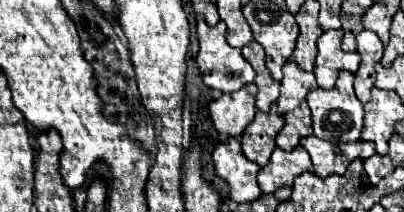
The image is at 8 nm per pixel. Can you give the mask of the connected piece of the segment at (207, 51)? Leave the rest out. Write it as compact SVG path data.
M196 16L198 22L198 42L200 42L200 52L198 52L198 68L202 74L202 80L206 86L220 90L220 92L236 92L240 90L244 84L254 80L254 68L250 68L250 64L246 64L246 60L242 60L242 52L238 48L232 48L226 42L226 24L220 20L216 26L208 26L204 22L204 16Z

